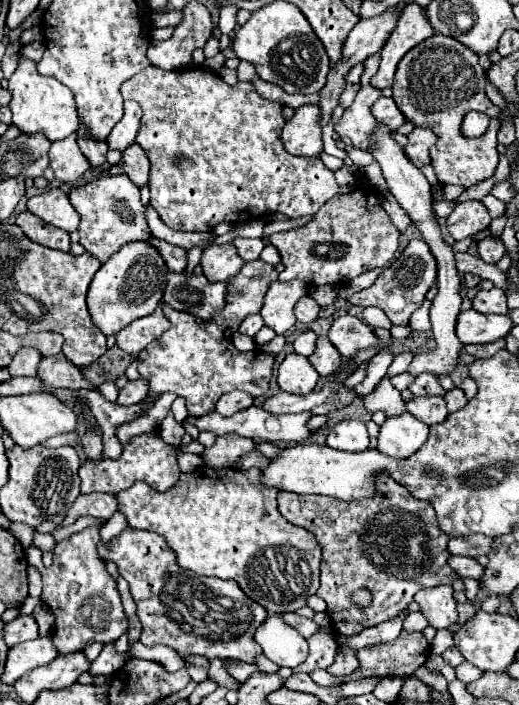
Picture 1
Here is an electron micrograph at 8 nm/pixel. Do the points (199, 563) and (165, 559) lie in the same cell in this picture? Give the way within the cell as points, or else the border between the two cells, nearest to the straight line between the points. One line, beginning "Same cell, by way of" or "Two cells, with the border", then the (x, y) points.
Two cells, with the border (129, 527), (150, 530), (160, 534), (165, 539), (167, 546), (176, 554), (177, 562), (181, 568), (186, 568), (199, 576), (236, 580), (245, 594)

